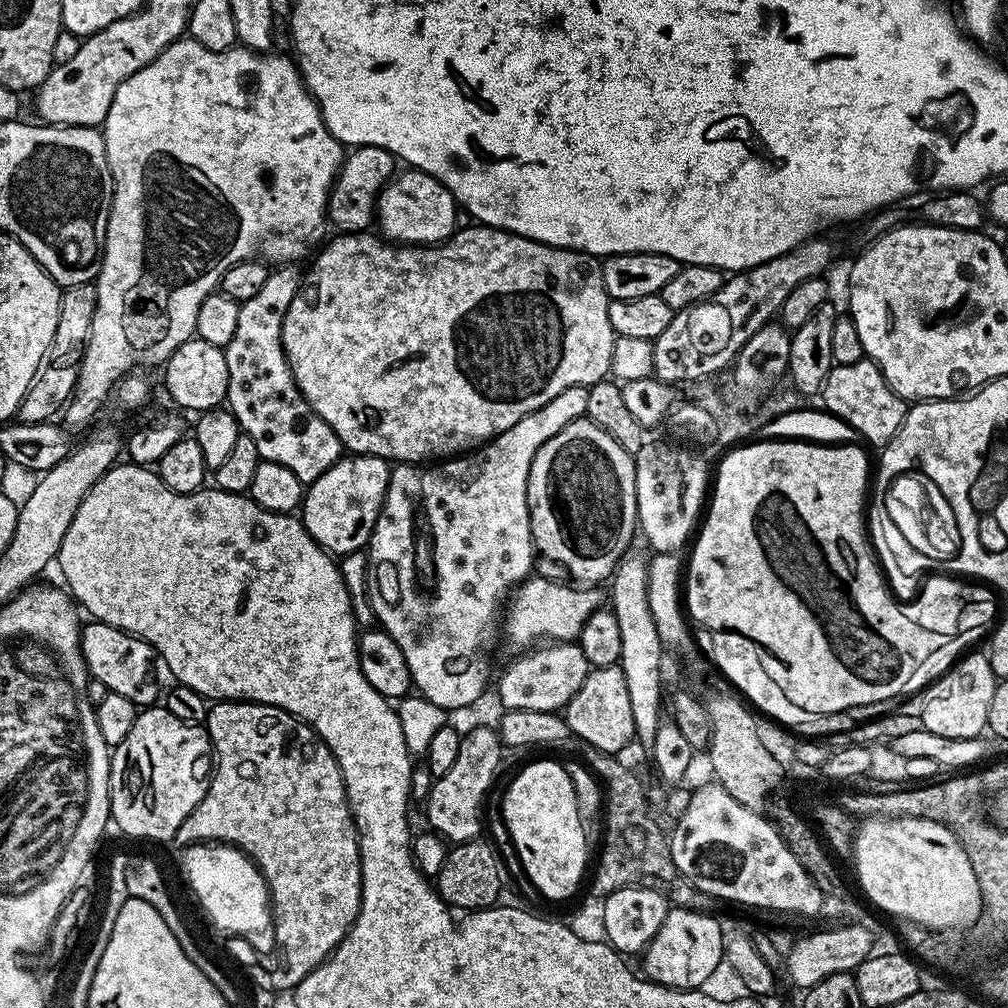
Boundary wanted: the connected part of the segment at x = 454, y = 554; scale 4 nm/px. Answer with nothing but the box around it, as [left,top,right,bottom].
[366,386,588,710]

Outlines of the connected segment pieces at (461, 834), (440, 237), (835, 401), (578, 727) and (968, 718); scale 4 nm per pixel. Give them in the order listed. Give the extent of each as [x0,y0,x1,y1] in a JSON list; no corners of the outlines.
[[425,725,504,843],[374,170,457,246],[823,358,906,446],[562,664,635,754],[918,651,998,738]]

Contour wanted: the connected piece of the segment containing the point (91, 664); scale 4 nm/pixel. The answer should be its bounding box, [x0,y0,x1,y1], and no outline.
[80,622,156,706]

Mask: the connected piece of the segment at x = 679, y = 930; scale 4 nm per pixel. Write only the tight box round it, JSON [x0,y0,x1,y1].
[642,908,724,990]

